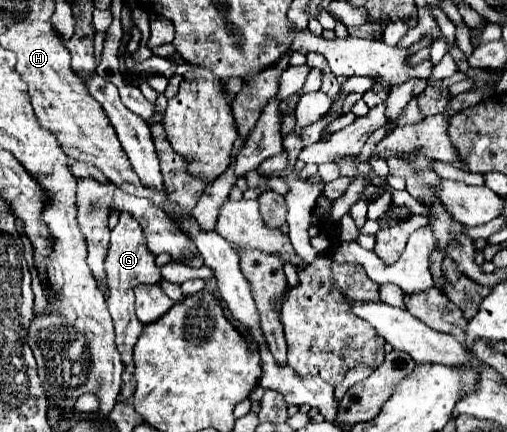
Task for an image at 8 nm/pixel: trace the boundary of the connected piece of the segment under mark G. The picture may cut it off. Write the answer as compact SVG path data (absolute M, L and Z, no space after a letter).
M122 212L120 214L120 222L112 228L112 236L110 236L110 248L108 248L108 256L106 256L106 274L108 274L108 288L110 288L110 298L108 298L108 310L110 316L114 320L114 328L116 328L116 346L122 354L122 362L124 362L124 374L122 374L122 392L118 400L128 400L132 398L134 392L134 382L132 382L132 348L138 340L138 336L142 334L144 324L138 322L136 314L134 314L134 288L138 284L158 284L160 282L160 270L156 266L156 256L148 250L146 246L146 234L140 226L140 222L128 214Z

